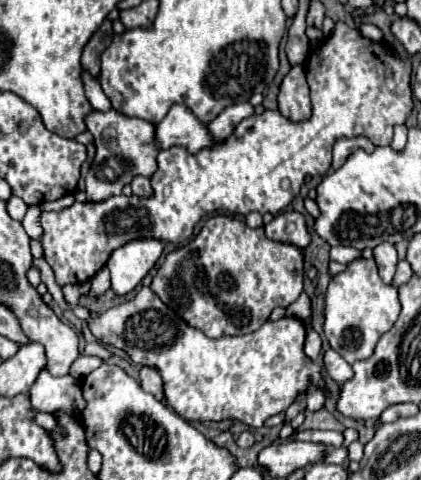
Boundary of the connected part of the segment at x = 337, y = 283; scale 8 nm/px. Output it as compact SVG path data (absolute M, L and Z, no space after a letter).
M358 258L350 262L344 272L336 274L328 284L324 306L324 334L332 350L336 350L348 364L354 364L356 360L372 356L376 342L394 326L398 314L398 290L382 282L374 260Z

